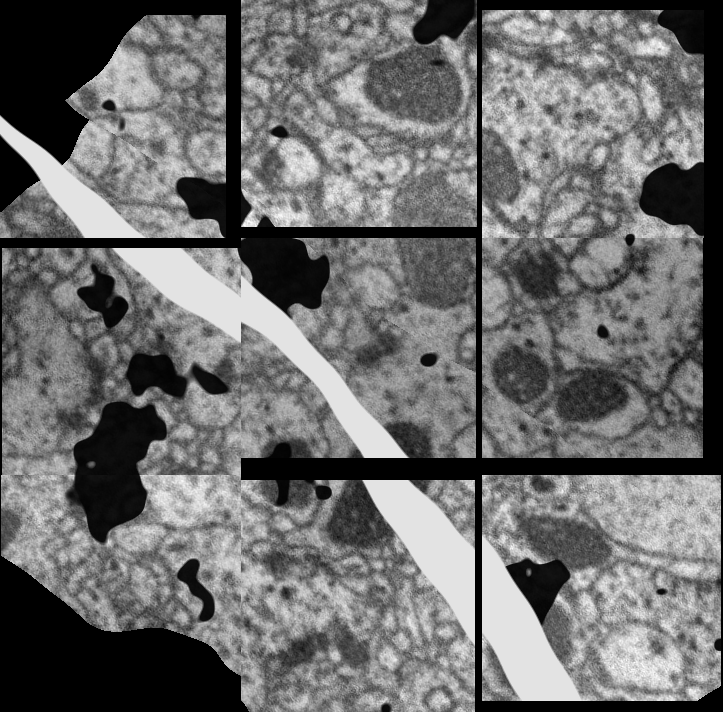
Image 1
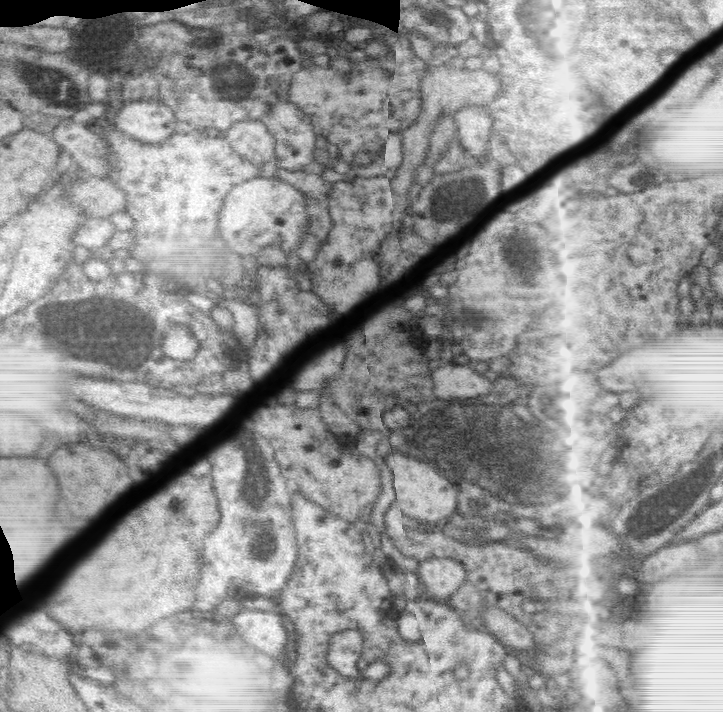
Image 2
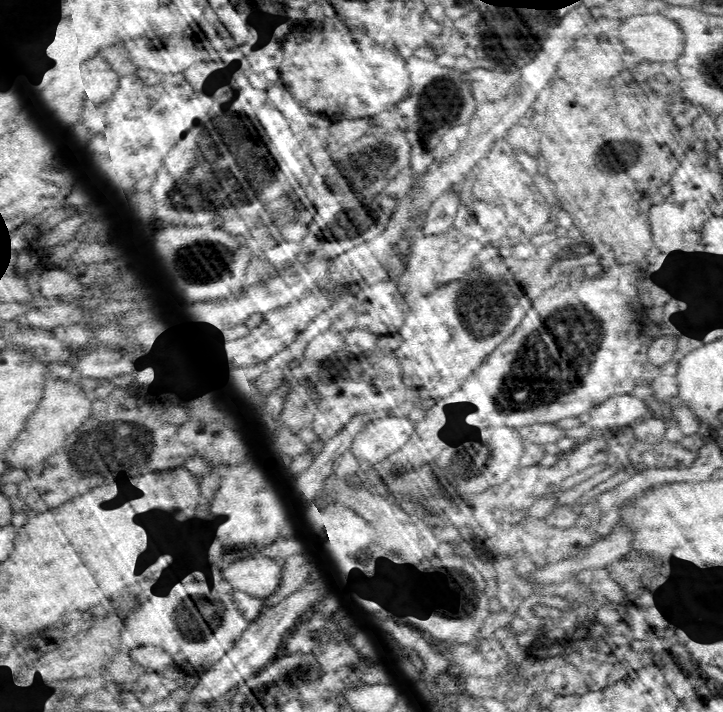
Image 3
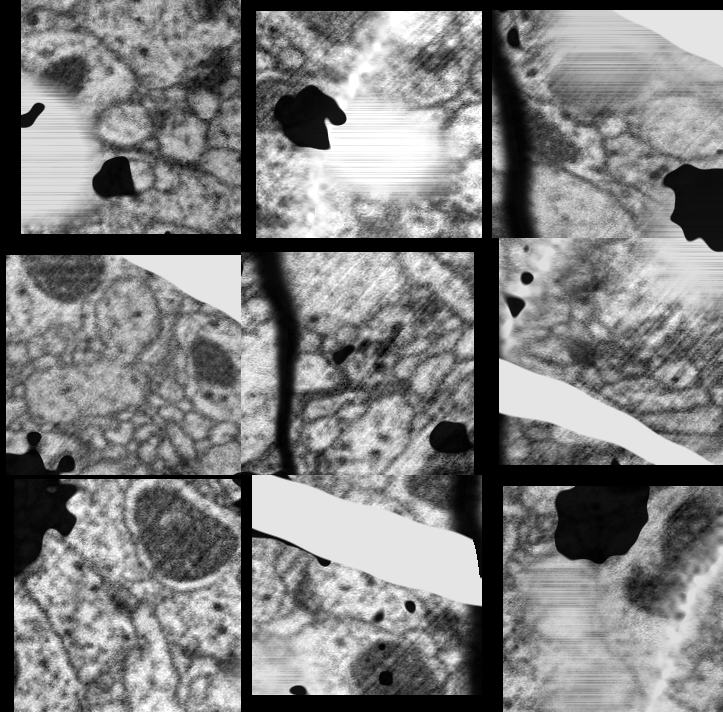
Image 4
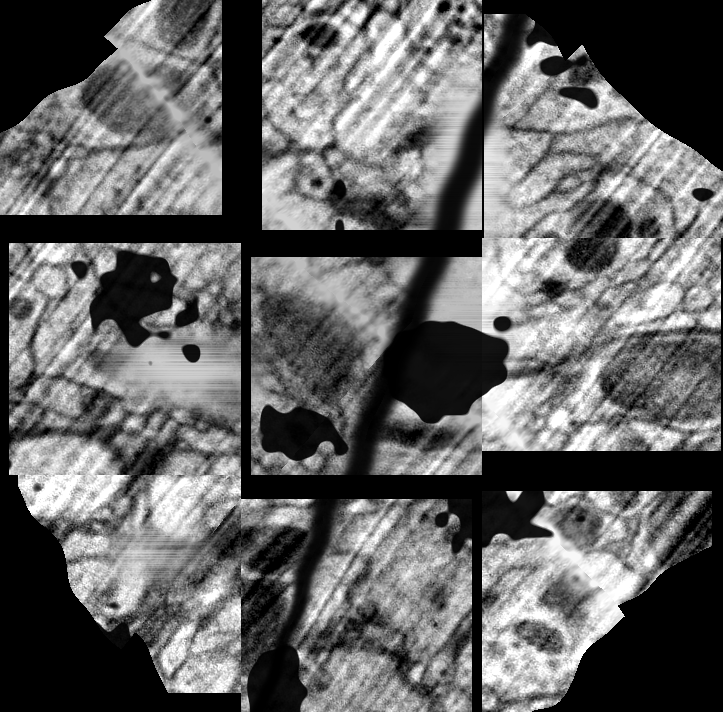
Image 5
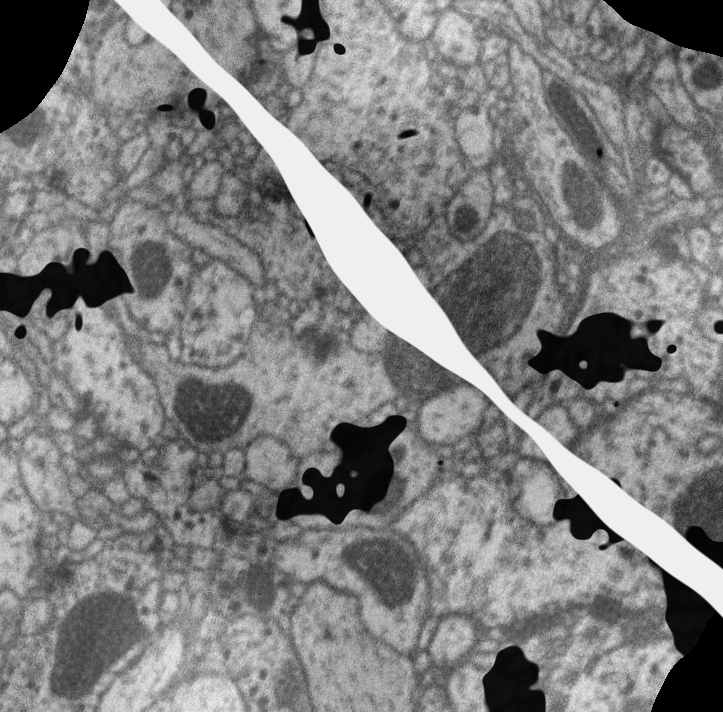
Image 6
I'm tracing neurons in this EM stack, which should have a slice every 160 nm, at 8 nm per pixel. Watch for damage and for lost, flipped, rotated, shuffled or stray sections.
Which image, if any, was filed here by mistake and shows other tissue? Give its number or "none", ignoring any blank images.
5

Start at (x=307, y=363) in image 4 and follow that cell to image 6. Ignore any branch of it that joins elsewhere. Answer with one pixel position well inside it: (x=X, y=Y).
(x=456, y=635)

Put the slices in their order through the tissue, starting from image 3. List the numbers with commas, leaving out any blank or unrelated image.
3, 2, 6, 1, 4

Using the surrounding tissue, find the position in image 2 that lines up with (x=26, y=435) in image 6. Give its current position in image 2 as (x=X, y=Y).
(x=263, y=179)

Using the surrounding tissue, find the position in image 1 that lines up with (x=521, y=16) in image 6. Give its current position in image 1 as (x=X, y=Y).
(x=206, y=74)

